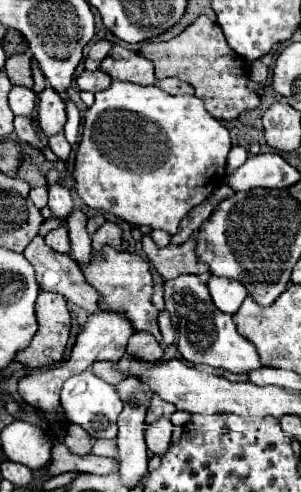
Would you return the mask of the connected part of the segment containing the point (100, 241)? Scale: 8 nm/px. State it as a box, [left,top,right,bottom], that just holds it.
[92,222,122,254]

